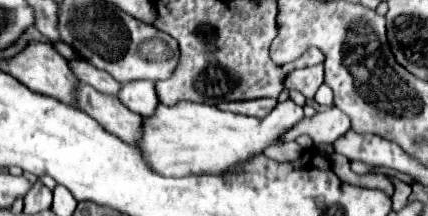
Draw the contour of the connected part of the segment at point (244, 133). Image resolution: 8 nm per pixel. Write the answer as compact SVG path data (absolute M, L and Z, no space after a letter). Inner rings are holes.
M291 98L279 102L265 120L195 102L177 102L173 106L159 104L157 108L159 112L153 112L153 116L143 116L143 138L135 146L143 160L161 176L223 174L237 162L245 162L253 154L261 154L267 146L279 144L279 136L303 118L303 108Z

